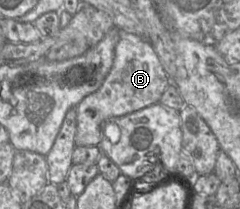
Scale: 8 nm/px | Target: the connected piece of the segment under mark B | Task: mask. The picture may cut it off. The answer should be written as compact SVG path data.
M119 30L119 40L114 49L114 58L111 70L102 85L95 92L84 97L76 106L77 127L75 146L99 146L101 142L101 124L111 118L120 117L159 103L160 97L170 84L170 79L165 73L161 62L147 39L135 34Z

